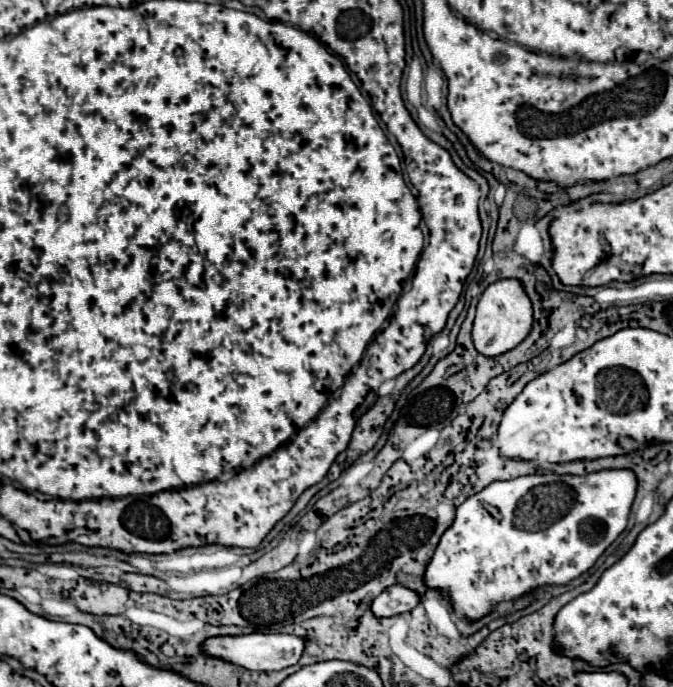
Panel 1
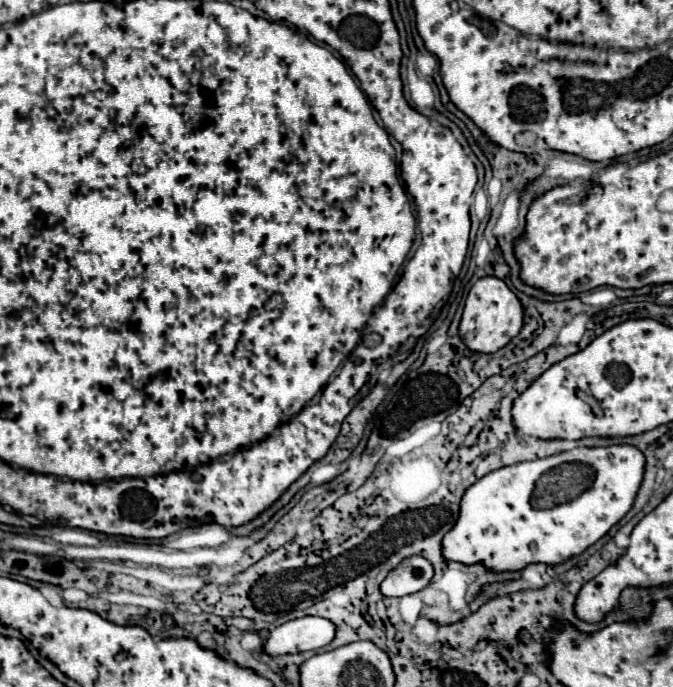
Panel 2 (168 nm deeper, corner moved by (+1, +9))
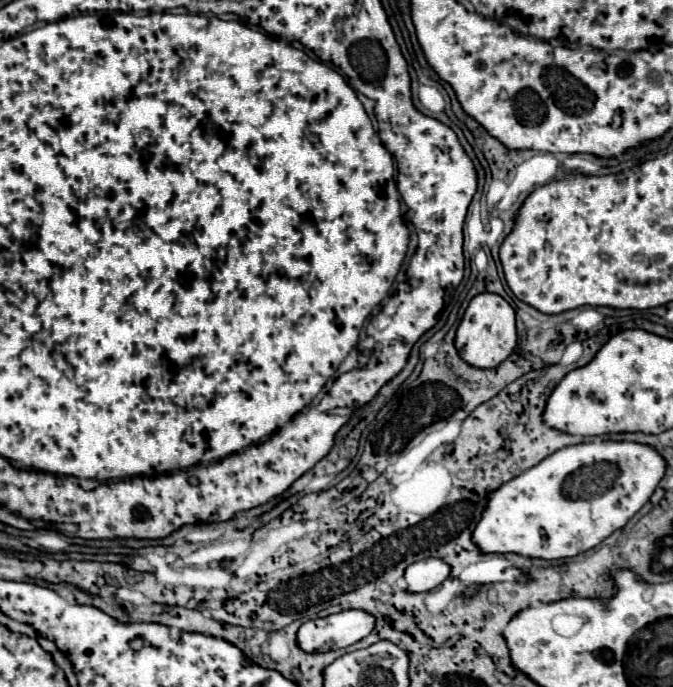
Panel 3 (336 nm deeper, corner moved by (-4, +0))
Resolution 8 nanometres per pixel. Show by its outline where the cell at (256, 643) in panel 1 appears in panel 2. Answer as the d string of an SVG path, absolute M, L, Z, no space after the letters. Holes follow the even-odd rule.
M304 616L274 628L262 648L270 656L284 656L324 648L328 642L332 642L332 638L332 622L318 616Z

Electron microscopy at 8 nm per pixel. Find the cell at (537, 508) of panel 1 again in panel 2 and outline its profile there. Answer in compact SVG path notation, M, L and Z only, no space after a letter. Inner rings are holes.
M634 446L576 448L552 458L504 466L472 484L460 502L460 516L442 540L442 556L466 566L482 564L492 572L518 572L528 564L562 564L596 544L632 508L644 474L644 456Z

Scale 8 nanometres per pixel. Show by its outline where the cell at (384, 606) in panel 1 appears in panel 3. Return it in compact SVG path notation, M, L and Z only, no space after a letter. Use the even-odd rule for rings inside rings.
M431 557L431 559L423 559L409 565L405 571L405 581L409 591L423 593L423 591L431 591L439 587L449 575L451 575L449 563L445 563L443 559Z

